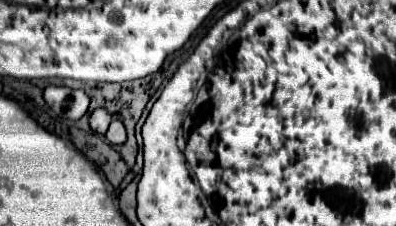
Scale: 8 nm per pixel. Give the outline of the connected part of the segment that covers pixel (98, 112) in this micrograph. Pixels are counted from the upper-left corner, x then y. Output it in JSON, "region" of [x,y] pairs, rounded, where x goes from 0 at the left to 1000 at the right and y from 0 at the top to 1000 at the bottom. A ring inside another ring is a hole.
{"region":[[[235,482],[235,491],[225,500],[225,553],[230,553],[230,571],[235,571],[240,588],[250,588],[250,597],[260,597],[260,588],[270,580],[280,527],[285,527],[285,518],[280,518],[265,482]]]}

